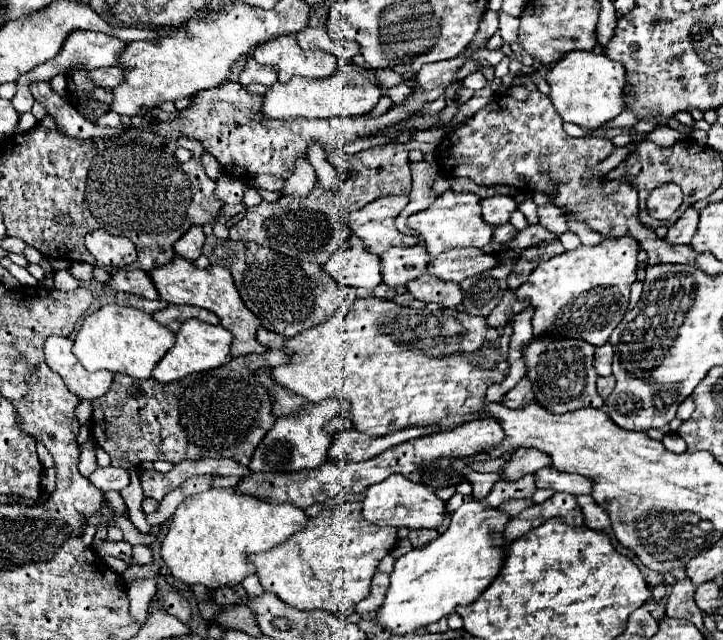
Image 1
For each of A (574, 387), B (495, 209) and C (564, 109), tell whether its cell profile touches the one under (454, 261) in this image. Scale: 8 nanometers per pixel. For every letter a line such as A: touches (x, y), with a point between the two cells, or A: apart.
A: apart
B: apart
C: apart

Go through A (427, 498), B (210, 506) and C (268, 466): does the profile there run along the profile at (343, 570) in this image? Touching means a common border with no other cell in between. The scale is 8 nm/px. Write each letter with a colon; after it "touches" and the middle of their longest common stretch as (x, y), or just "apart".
A: touches (373, 522)
B: touches (273, 546)
C: apart

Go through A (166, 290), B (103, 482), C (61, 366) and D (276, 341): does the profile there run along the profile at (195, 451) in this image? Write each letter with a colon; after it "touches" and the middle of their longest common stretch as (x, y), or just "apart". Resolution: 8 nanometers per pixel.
A: touches (250, 353)
B: touches (118, 467)
C: touches (107, 390)
D: touches (280, 350)

